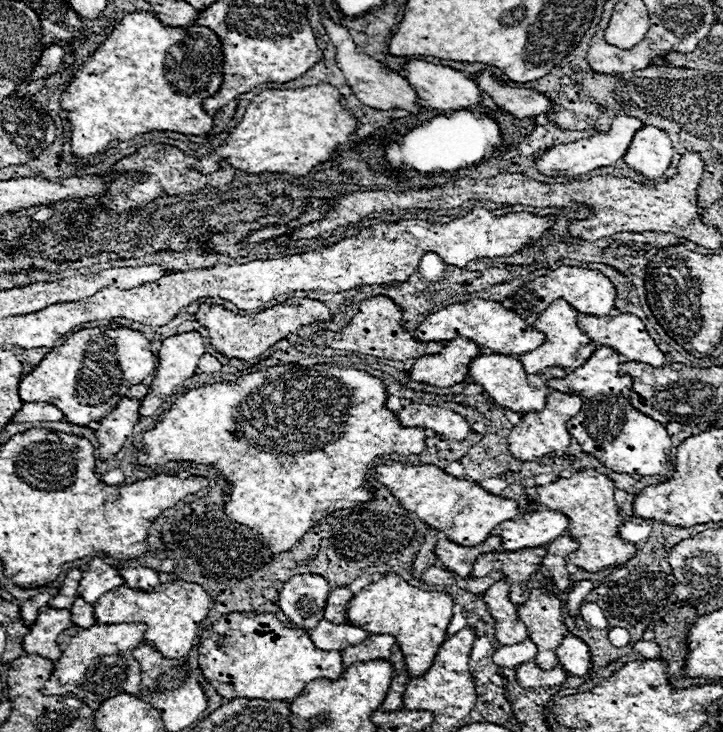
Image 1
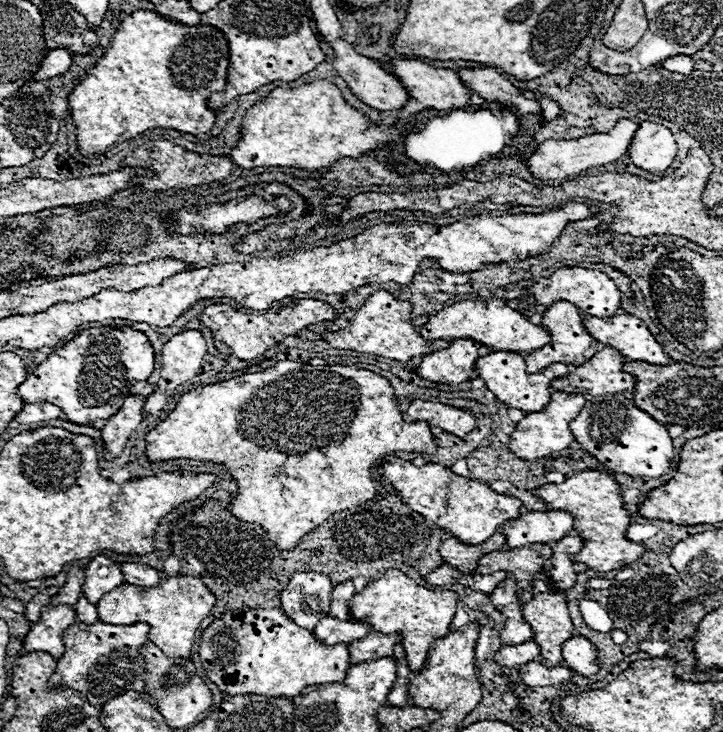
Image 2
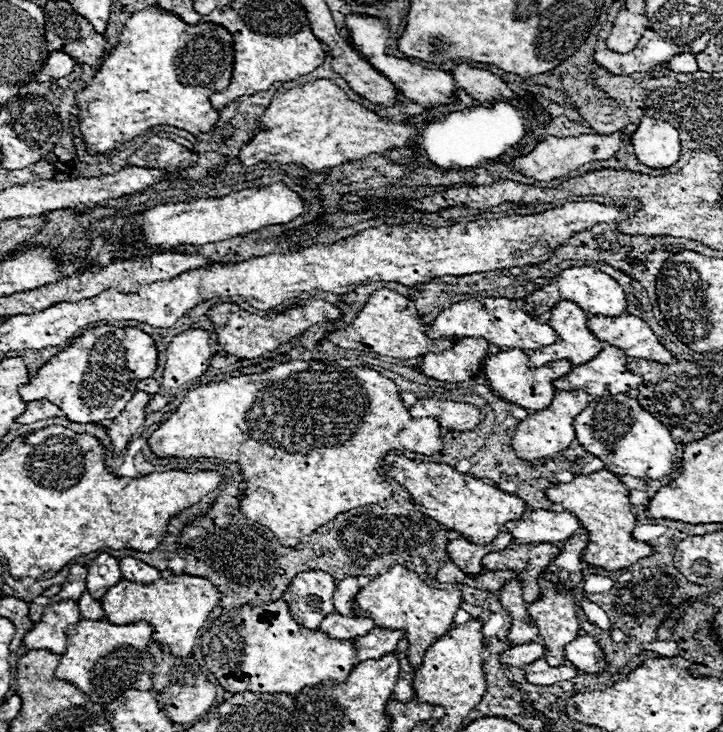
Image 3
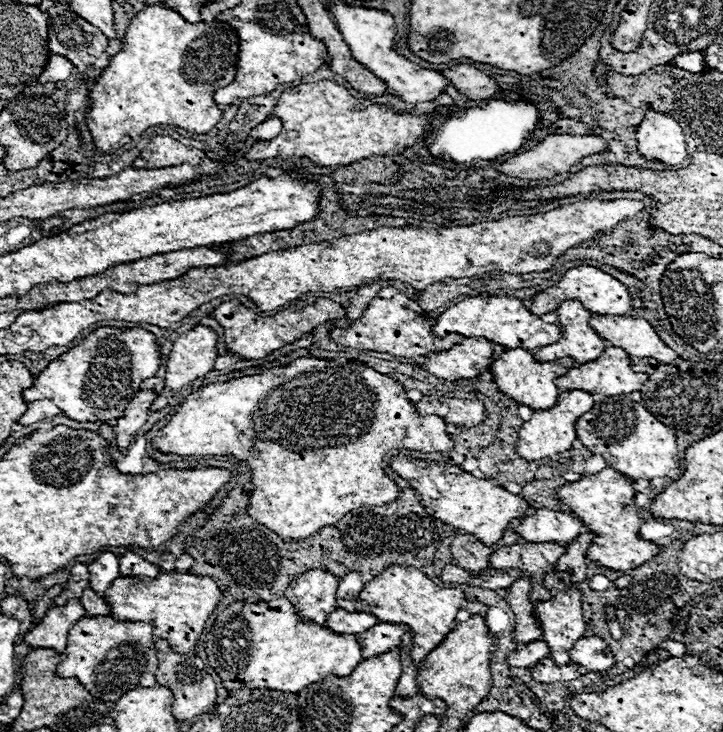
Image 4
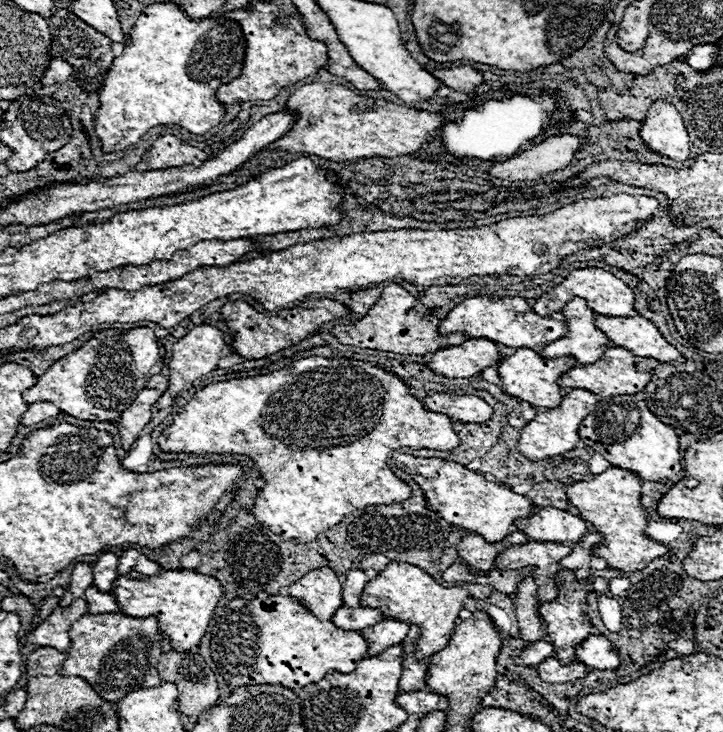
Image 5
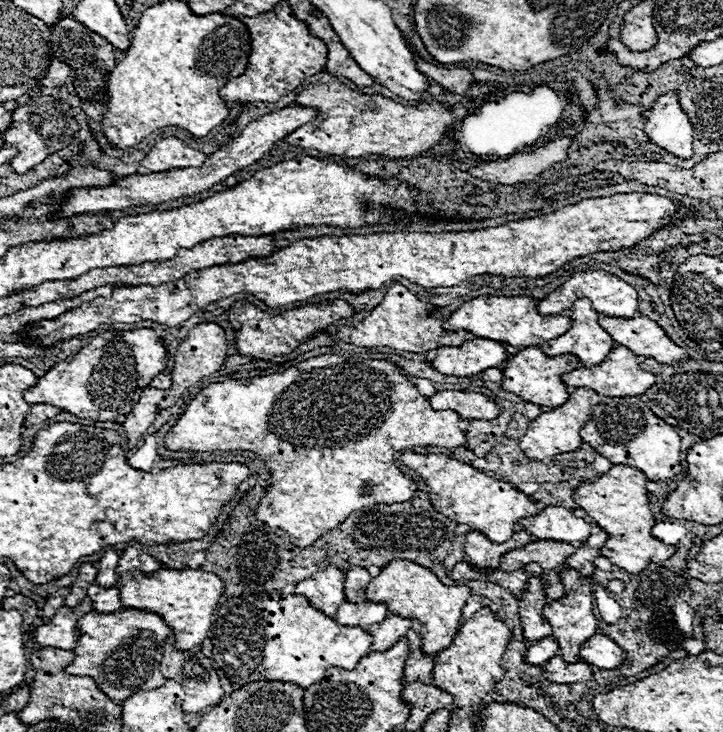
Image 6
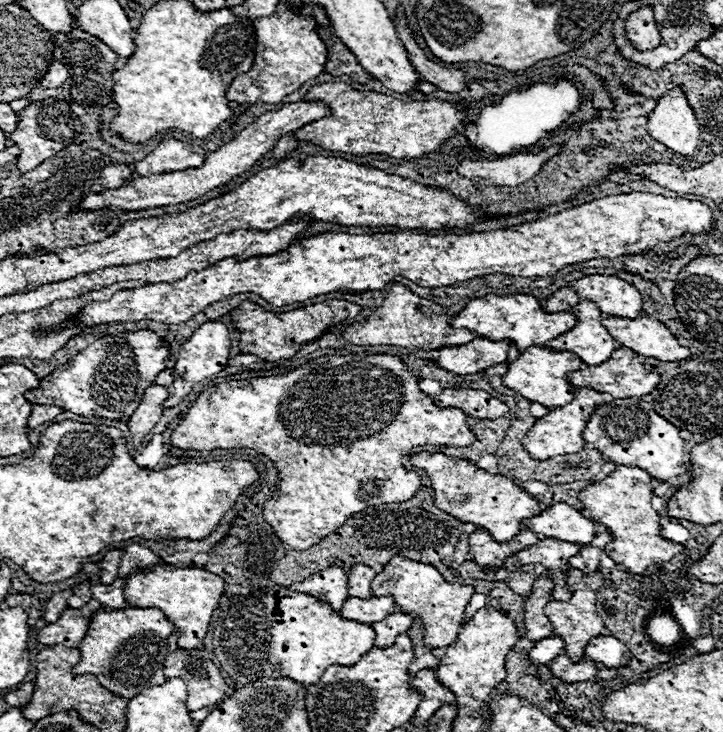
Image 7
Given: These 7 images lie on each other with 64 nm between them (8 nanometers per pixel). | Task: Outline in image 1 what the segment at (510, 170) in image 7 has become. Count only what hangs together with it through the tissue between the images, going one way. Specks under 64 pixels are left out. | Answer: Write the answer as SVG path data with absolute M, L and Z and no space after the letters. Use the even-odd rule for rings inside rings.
M626 114L616 116L614 124L608 132L590 136L590 138L582 138L582 140L576 140L570 144L560 144L560 146L554 146L548 152L544 152L542 158L538 160L538 170L548 176L576 176L576 174L592 172L602 166L612 166L626 154L632 138L634 138L634 132L640 130L642 126L644 124L634 116L626 116Z

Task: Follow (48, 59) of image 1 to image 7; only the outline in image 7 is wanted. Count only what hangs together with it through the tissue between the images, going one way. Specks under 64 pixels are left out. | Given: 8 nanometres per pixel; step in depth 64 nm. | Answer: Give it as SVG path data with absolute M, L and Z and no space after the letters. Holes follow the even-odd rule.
M54 60L54 62L50 64L46 76L42 78L42 86L44 86L44 88L58 88L58 86L62 86L66 80L68 80L68 70L66 70L66 66L64 66L62 62Z

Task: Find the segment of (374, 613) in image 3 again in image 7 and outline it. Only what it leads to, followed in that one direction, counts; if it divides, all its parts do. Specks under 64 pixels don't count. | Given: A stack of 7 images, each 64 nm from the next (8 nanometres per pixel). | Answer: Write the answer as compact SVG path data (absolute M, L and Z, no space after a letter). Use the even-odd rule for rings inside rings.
M394 556L384 566L384 570L372 580L372 596L392 596L396 598L396 608L414 614L424 622L424 642L432 650L446 648L458 638L458 632L466 622L464 608L468 606L472 594L474 594L472 586L462 584L452 586L442 578L442 574L434 566L414 562L402 556Z

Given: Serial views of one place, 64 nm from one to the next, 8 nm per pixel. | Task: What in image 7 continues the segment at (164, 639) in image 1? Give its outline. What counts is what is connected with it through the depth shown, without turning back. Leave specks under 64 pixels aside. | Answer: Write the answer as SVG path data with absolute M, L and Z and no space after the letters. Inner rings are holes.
M156 564L152 570L136 570L124 578L124 598L136 608L158 608L168 622L178 630L180 648L198 648L208 632L212 612L224 594L224 580L204 568L176 568L170 564Z

